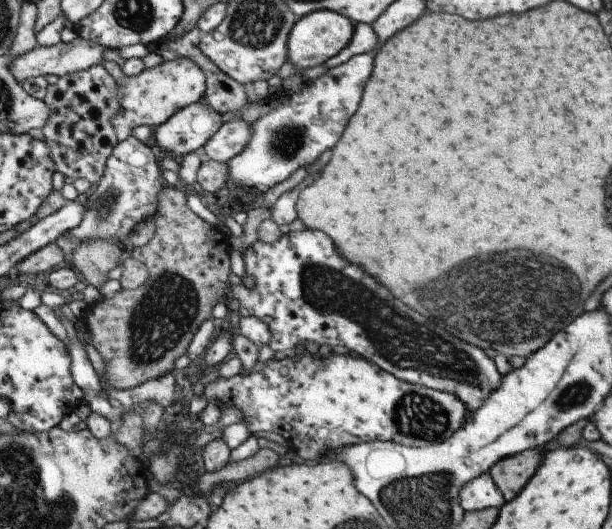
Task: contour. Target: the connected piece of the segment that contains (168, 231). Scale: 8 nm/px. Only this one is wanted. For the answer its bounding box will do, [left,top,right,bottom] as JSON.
[82,185,234,390]

